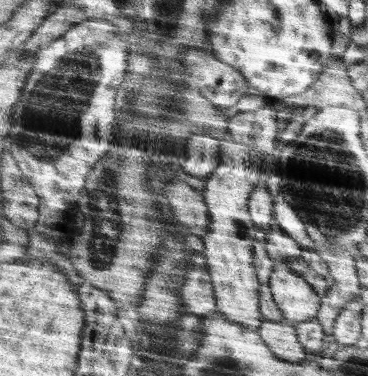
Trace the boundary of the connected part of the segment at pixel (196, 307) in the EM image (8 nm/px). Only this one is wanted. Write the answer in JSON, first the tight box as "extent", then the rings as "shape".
{"extent":[182,265,218,316],"shape":[[[194,265],[187,273],[186,285],[182,289],[182,299],[186,302],[186,311],[191,314],[208,316],[218,311],[218,295],[211,272]]]}

